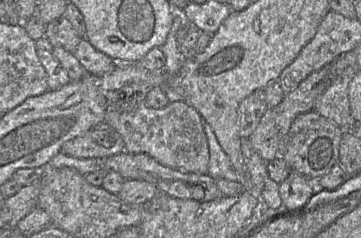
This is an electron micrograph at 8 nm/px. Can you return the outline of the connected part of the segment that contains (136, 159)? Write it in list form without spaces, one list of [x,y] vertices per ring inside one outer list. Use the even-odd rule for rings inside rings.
[[[122,152],[106,158],[103,162],[106,170],[119,173],[125,180],[142,180],[156,184],[159,192],[176,199],[208,202],[223,196],[216,186],[215,180],[208,173],[195,174],[175,170],[160,164],[157,160],[144,153],[130,154]]]

